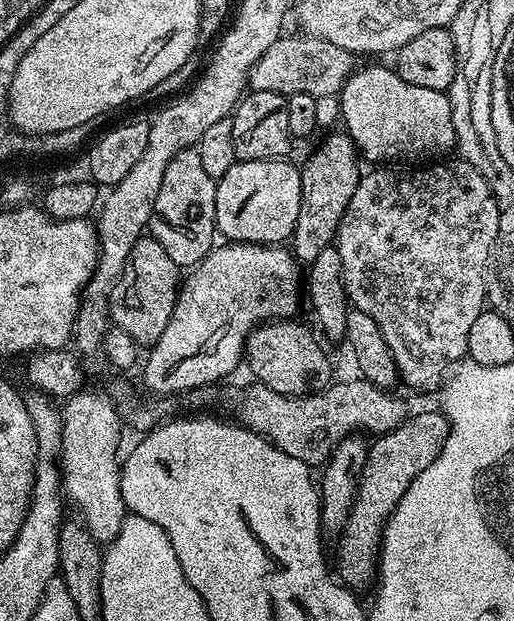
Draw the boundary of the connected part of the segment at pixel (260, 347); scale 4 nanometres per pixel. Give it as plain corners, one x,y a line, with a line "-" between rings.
295,318
272,320
254,328
247,336
245,364
251,367
255,375
252,377
258,383
269,386
269,390
285,392
289,396
309,396
332,383
333,376
331,364
319,345
320,337
297,321

